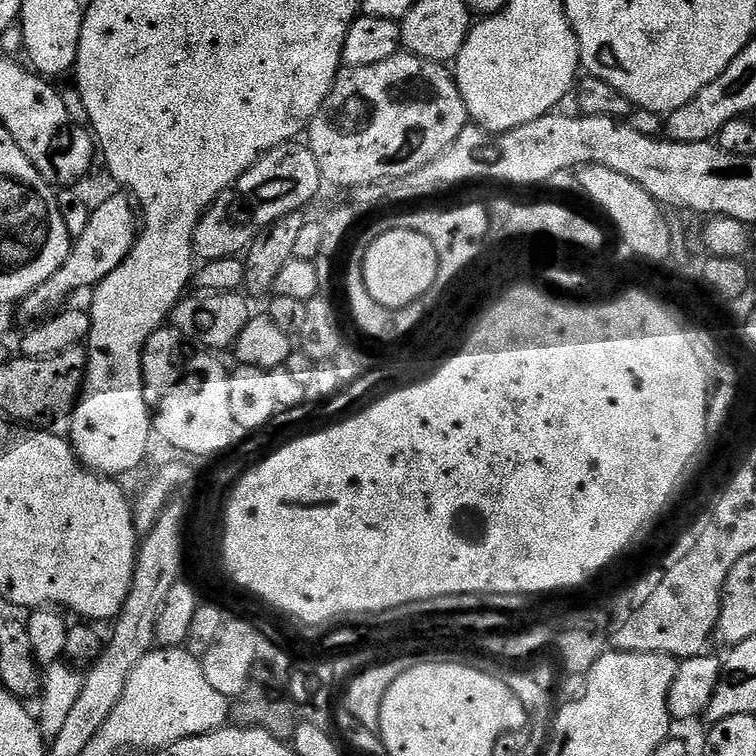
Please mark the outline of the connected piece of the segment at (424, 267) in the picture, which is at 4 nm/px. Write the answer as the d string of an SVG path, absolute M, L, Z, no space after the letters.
M384 230L380 237L372 240L370 250L366 250L363 258L364 285L370 290L372 297L382 306L387 308L404 308L416 299L424 296L434 286L435 275L438 274L439 256L430 242L422 234L414 230Z

